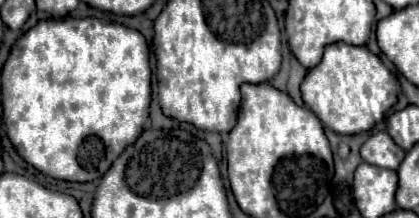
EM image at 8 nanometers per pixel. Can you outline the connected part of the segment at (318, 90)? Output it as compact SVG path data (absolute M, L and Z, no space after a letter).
M335 42L325 48L323 60L311 68L301 84L303 102L315 116L337 134L367 132L397 102L399 82L367 46Z

